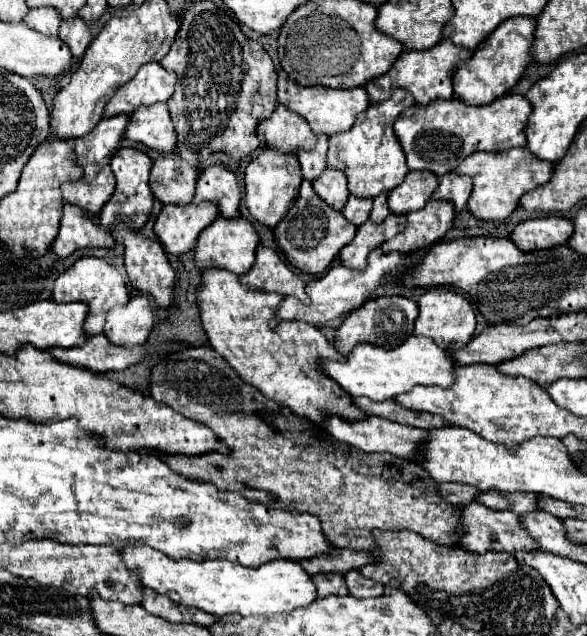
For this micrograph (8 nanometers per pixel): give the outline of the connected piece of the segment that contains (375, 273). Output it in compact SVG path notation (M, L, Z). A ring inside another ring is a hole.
M379 247L373 249L369 253L369 259L367 259L367 269L363 273L357 273L345 265L335 265L331 267L325 275L313 279L307 283L307 293L311 297L311 303L305 305L303 301L295 299L295 297L285 297L277 309L277 317L279 319L301 319L301 321L307 321L311 325L321 325L325 321L331 321L331 319L337 319L341 315L347 315L355 309L359 309L361 305L367 303L367 299L371 299L371 293L379 287L379 283L383 281L383 277L387 275L403 275L407 269L403 267L403 261L409 259L407 253L383 253Z

